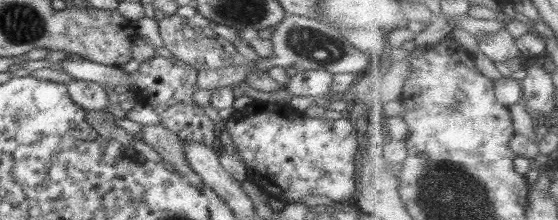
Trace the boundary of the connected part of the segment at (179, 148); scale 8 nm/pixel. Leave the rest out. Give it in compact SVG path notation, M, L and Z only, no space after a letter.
M142 125L142 140L152 146L163 160L181 172L182 175L192 186L201 188L204 186L202 179L192 170L187 162L185 152L185 141L174 132L166 129L163 125L156 126Z

